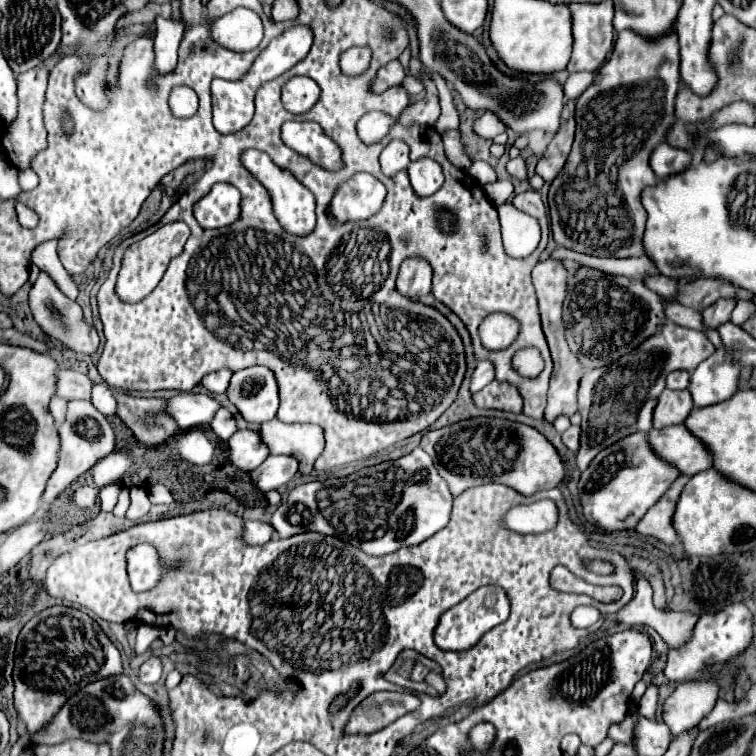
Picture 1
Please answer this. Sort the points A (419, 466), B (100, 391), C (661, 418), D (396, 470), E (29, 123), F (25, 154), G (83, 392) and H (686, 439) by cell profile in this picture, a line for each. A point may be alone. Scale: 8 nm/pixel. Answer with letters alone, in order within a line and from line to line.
A D
B
C
E F
G
H

